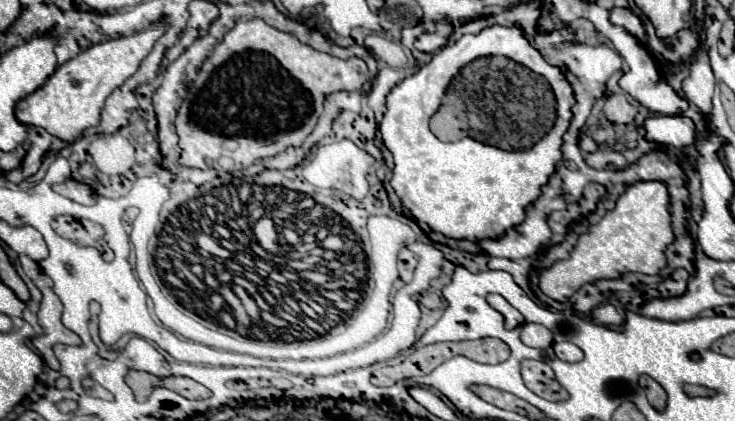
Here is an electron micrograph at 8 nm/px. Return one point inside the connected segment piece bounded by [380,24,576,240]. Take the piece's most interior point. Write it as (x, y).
(465, 190)

